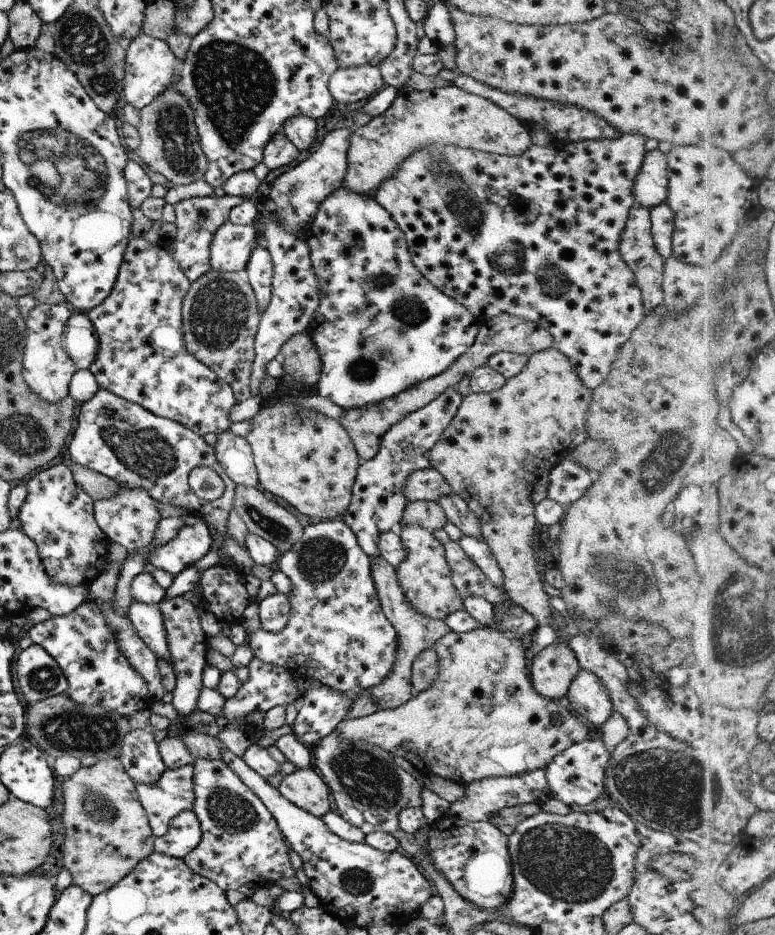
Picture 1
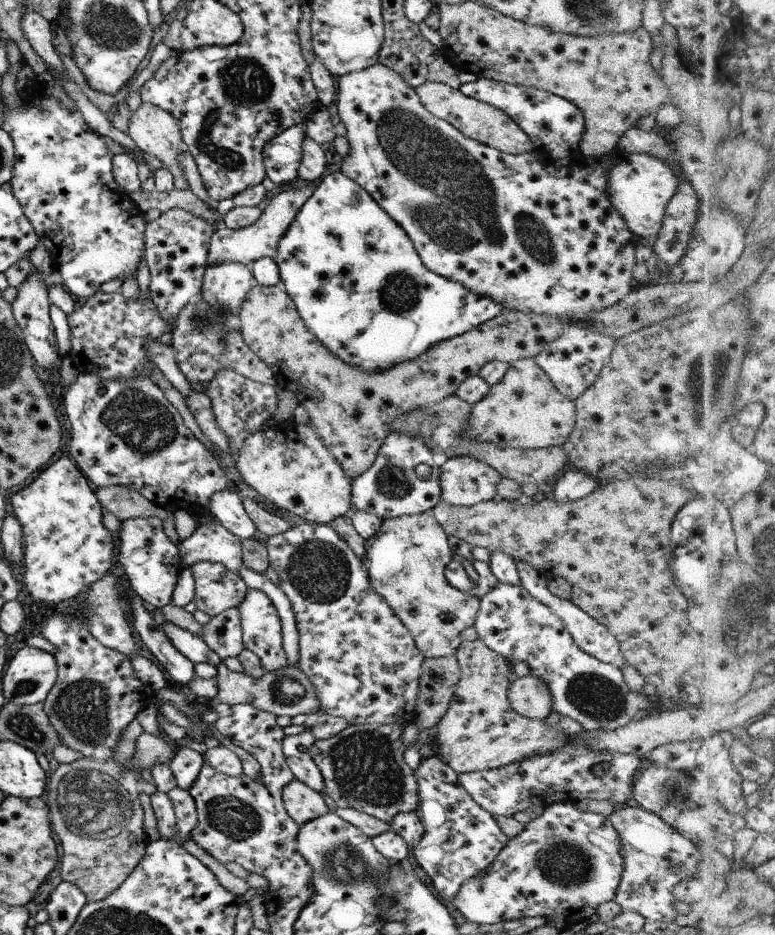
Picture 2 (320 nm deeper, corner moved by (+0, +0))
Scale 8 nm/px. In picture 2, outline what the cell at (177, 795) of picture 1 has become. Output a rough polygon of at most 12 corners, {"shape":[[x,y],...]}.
{"shape":[[188,747],[174,749],[168,762],[175,784],[188,789],[203,757]]}

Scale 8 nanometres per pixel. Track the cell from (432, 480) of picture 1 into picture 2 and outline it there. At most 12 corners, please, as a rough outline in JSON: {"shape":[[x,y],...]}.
{"shape":[[467,455],[440,466],[440,500],[469,506],[495,498],[500,474]]}

